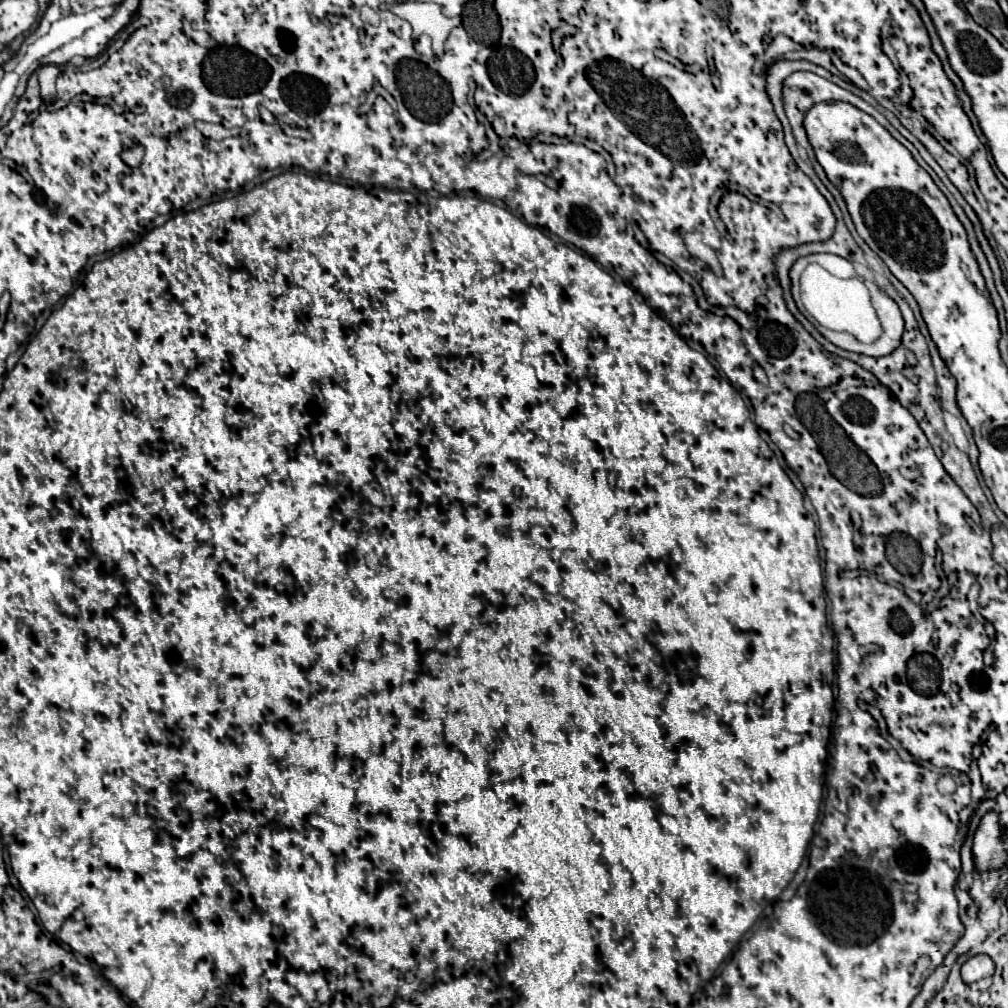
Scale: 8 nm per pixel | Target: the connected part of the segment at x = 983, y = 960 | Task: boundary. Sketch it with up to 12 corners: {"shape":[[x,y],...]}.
{"shape":[[985,954],[969,958],[961,966],[965,984],[993,976],[995,964]]}

